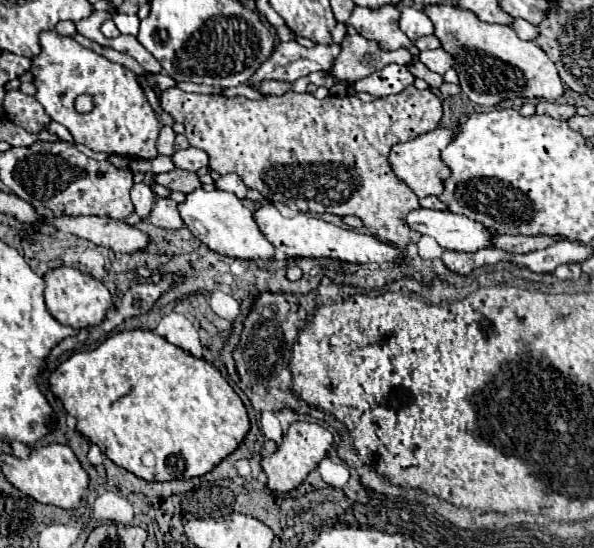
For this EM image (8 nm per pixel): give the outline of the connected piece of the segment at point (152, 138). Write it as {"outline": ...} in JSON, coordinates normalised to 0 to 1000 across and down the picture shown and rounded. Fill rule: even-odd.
{"outline":[[[93,55],[66,62],[69,95],[52,109],[56,153],[62,157],[59,179],[76,197],[79,212],[106,226],[126,259],[143,263],[157,277],[204,281],[227,288],[261,288],[264,285],[264,248],[271,237],[271,219],[264,204],[251,193],[231,139],[204,117],[194,117],[157,91],[140,88],[123,69],[99,66]],[[133,172],[150,172],[160,197],[146,208],[126,201],[126,179]]]}

